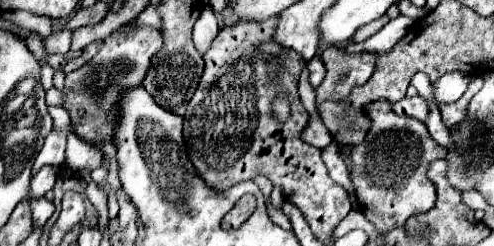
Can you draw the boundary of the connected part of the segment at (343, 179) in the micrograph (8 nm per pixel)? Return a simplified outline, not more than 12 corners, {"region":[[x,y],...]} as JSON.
{"region":[[332,141],[321,151],[330,177],[342,184],[347,192],[353,190],[349,172]]}

